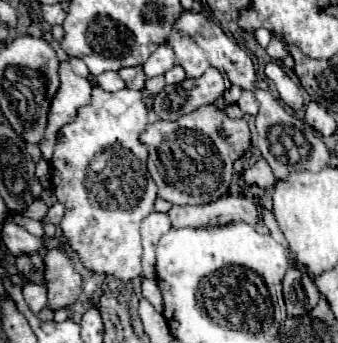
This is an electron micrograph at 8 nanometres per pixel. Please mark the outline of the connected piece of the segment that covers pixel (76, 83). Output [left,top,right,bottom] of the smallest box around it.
[40,61,92,161]

